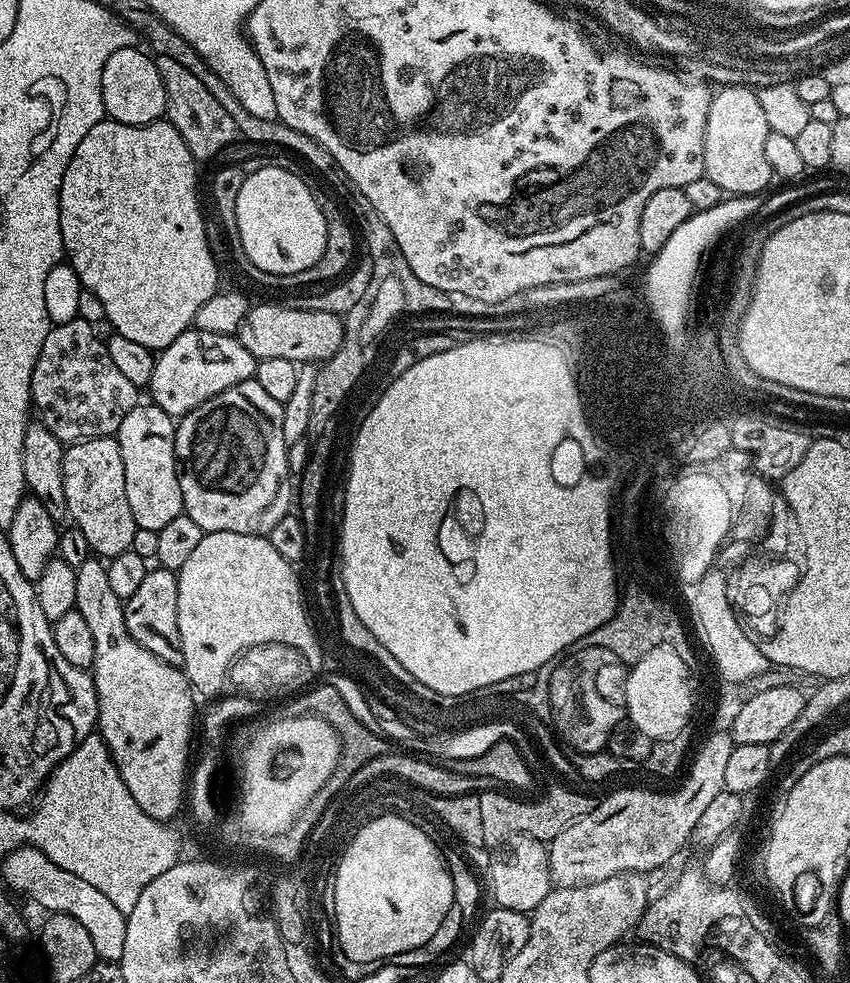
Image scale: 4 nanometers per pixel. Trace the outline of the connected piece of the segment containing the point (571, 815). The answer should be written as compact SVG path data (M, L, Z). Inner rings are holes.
M552 788L537 800L519 800L519 795L504 790L485 792L483 802L484 834L489 841L509 840L511 836L529 836L535 840L551 842L578 818L582 818L597 806L597 797L575 792L572 788ZM508 795L508 796L507 796Z

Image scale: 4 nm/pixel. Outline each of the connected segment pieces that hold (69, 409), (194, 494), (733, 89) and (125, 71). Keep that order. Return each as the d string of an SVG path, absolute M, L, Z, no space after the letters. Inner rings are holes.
M82 319L66 322L64 325L53 324L46 334L46 342L42 342L42 354L38 354L38 362L34 362L32 375L31 407L38 415L39 423L54 434L64 445L74 444L77 440L89 440L99 436L115 436L118 426L122 426L122 418L130 414L138 403L138 390L134 382L128 381L118 366L114 366L108 353L108 345L98 333L97 325Z
M253 378L243 380L226 390L222 390L222 394L202 402L202 406L198 406L193 412L187 412L185 416L181 416L176 420L174 450L176 451L176 469L180 475L180 485L182 486L183 515L194 518L194 522L198 522L198 526L202 526L202 530L206 534L210 532L229 532L230 534L267 536L268 533L274 530L274 526L282 517L289 515L288 503L291 502L292 504L294 500L294 484L293 481L292 484L288 481L290 479L288 470L289 447L284 444L283 410L284 405L274 402L274 398L270 398L270 394L266 394L266 390L262 390L262 386L258 386L258 382Z
M731 84L721 87L721 92L717 91L710 102L704 135L704 175L725 194L744 196L763 193L764 187L774 180L770 162L766 162L769 129L765 111L751 87Z
M139 47L123 48L110 54L102 70L102 102L107 119L130 126L153 124L168 110L166 86L162 86L162 74L158 74L155 59L143 47L140 47L141 49Z

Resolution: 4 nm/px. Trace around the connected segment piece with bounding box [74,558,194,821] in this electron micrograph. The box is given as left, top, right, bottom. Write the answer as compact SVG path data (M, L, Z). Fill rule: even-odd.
M96 558L82 562L76 577L78 594L74 610L86 618L86 626L94 634L91 673L98 698L98 734L112 752L112 761L122 774L122 782L126 782L126 790L134 794L134 802L150 818L170 820L179 816L186 804L186 781L194 752L194 689L177 665L162 662L162 658L130 638L123 603L110 590L108 570L103 563L99 564Z

